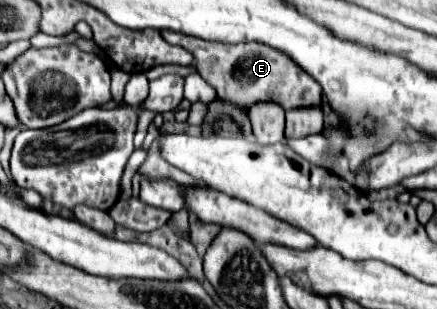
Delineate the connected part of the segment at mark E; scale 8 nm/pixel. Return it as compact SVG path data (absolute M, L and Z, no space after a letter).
M161 30L161 36L193 54L193 64L197 72L209 86L217 90L217 96L221 100L237 102L245 110L253 102L263 100L275 100L285 110L321 104L319 84L315 84L315 80L307 76L307 72L303 72L291 58L283 56L281 52L275 52L275 48L267 48L267 44L215 44L171 30Z

